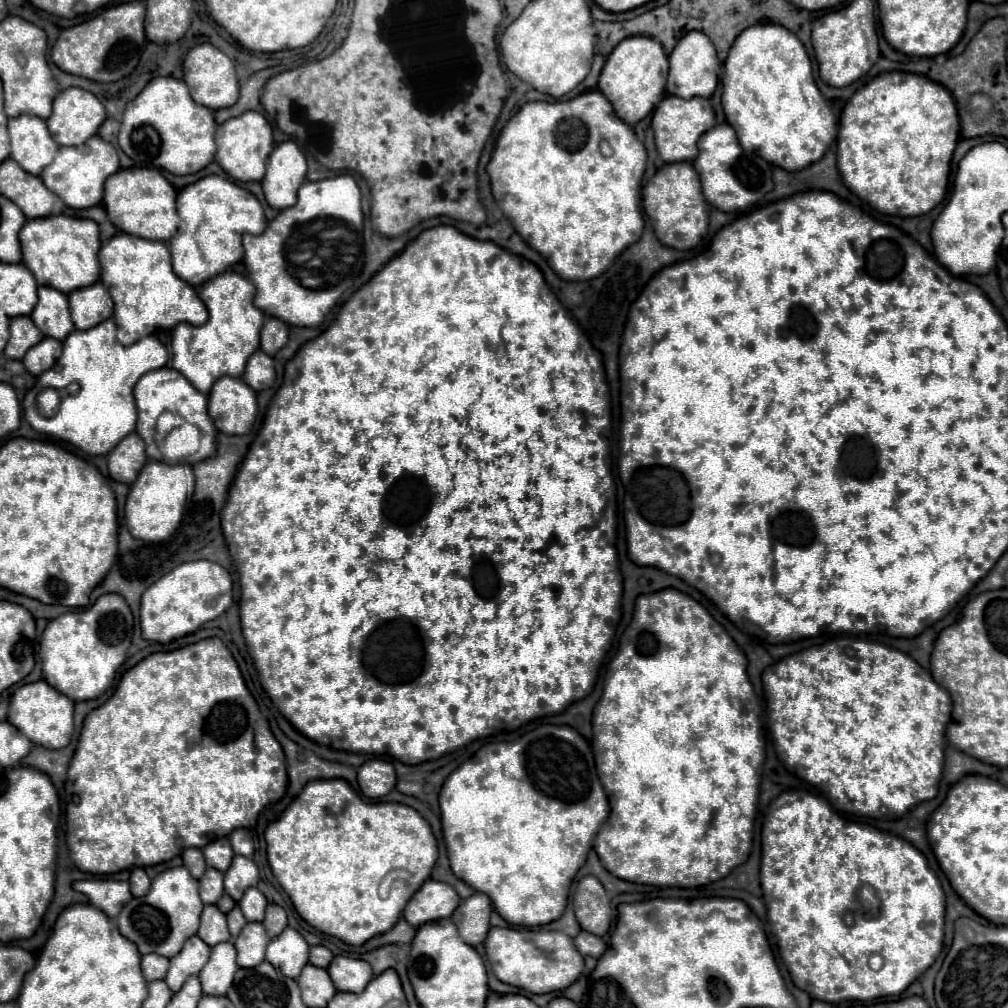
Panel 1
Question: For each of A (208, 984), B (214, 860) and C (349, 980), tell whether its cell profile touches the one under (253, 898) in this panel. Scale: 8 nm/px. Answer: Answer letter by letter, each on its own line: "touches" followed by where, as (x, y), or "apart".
A: apart
B: apart
C: apart

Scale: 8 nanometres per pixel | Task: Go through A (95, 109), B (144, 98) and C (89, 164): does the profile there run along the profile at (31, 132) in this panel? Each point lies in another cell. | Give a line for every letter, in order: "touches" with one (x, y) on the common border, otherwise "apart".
A: touches (51, 134)
B: apart
C: touches (51, 162)

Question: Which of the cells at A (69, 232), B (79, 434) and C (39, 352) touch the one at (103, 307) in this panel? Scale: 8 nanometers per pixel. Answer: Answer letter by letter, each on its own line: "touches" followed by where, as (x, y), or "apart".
A: touches (83, 286)
B: touches (92, 326)
C: apart

